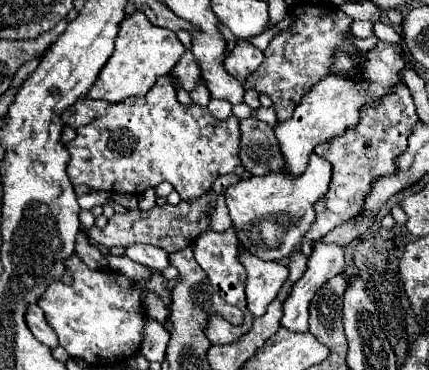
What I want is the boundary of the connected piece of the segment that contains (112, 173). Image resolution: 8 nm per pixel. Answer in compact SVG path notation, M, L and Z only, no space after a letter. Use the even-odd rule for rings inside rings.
M158 78L158 82L148 90L142 98L128 98L126 102L114 104L108 108L108 114L96 118L88 126L76 130L76 138L68 142L70 162L68 162L68 178L74 186L86 184L94 190L102 192L128 192L128 194L144 194L156 184L168 180L180 194L180 198L196 198L212 188L214 180L224 174L242 174L244 168L238 158L238 118L232 116L226 122L216 120L206 108L182 106L176 100L176 90L168 78Z

